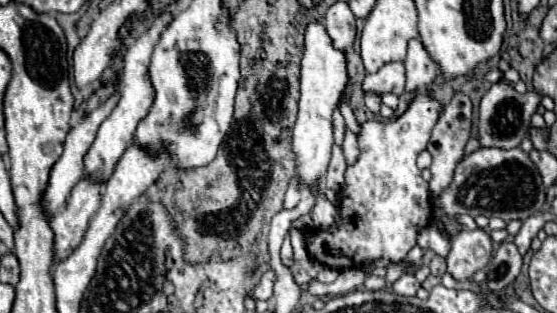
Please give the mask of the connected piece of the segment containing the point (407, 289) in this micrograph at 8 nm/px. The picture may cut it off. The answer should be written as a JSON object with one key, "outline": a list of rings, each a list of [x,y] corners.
{"outline":[[[401,275],[395,283],[393,283],[393,291],[397,295],[405,295],[405,297],[413,297],[417,293],[421,285],[417,283],[417,279],[413,275]]]}

